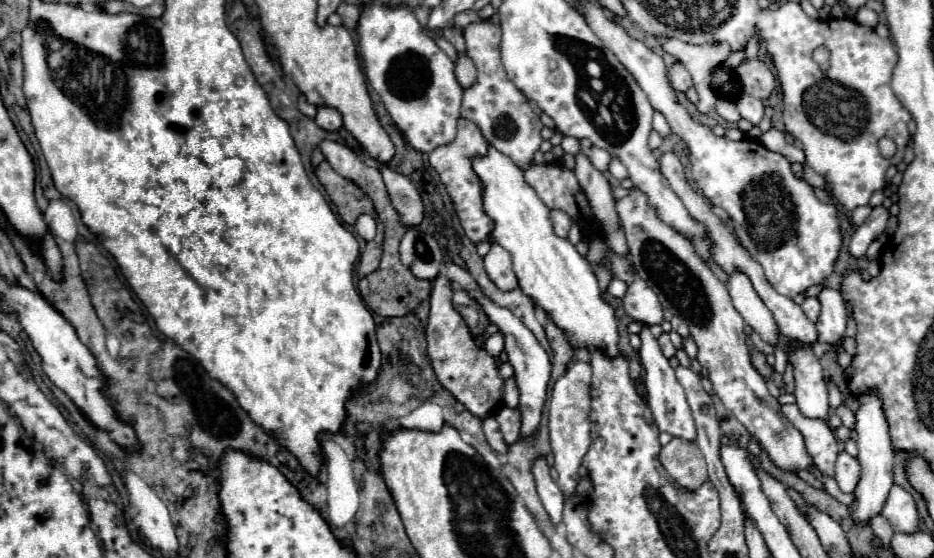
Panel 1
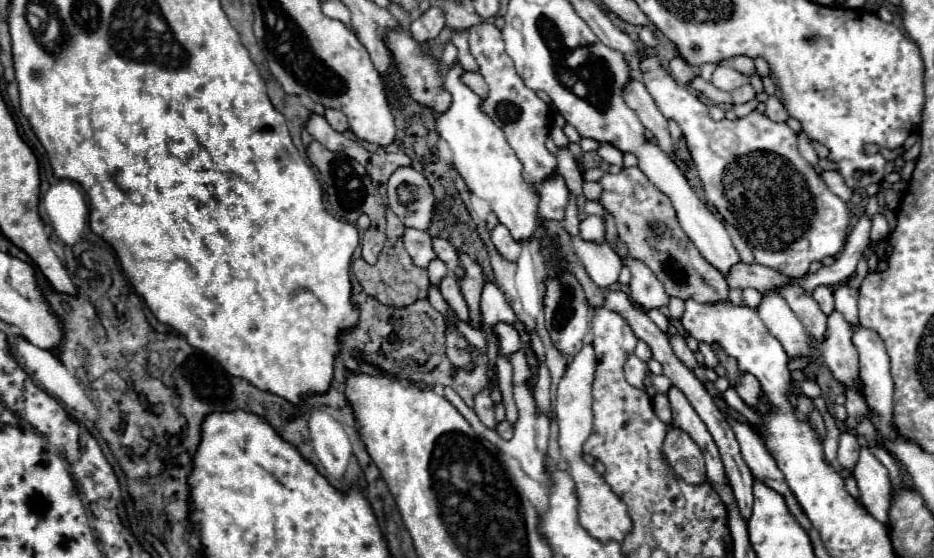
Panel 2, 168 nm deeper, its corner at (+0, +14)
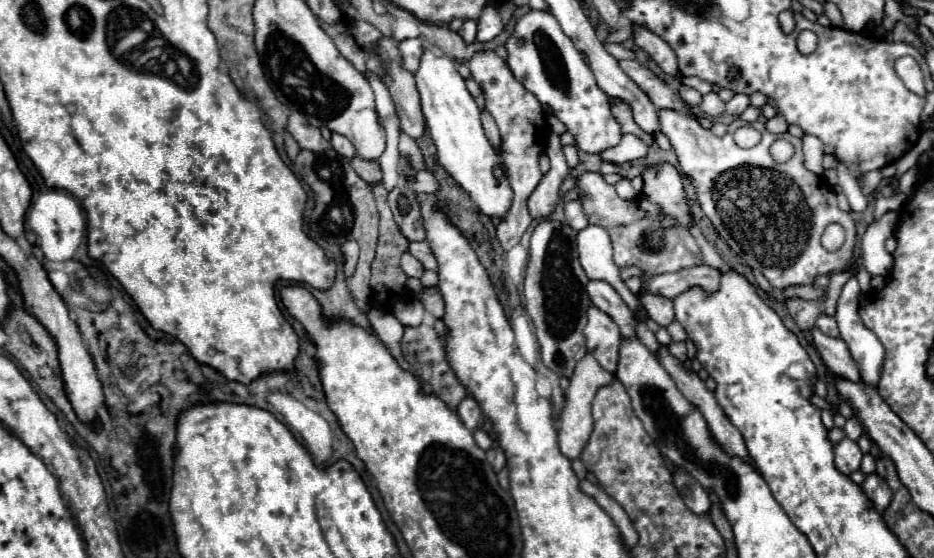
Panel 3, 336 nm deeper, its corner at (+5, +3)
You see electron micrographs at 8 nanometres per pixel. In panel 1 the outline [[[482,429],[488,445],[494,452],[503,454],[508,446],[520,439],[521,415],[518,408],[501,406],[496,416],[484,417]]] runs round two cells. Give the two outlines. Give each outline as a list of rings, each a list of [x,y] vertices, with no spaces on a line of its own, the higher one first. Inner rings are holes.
[[[501,406],[496,412],[496,421],[500,425],[500,432],[504,442],[509,446],[520,439],[521,415],[518,408]]]
[[[489,415],[484,417],[482,421],[482,429],[488,445],[492,447],[494,452],[503,454],[508,451],[508,445],[504,442],[502,432],[500,432],[500,425],[496,421],[495,416]]]

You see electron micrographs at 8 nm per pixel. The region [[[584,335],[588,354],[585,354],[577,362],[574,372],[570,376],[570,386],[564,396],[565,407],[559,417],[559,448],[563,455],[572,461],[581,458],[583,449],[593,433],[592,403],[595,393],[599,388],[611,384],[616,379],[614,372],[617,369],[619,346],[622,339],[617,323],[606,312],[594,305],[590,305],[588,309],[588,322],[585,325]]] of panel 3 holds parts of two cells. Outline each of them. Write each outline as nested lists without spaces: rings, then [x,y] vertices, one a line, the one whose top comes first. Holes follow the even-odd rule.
[[[590,305],[584,335],[587,353],[592,354],[603,369],[614,373],[617,369],[619,346],[622,339],[617,323],[606,312]]]
[[[585,354],[579,362],[577,362],[572,376],[570,376],[570,386],[565,391],[564,408],[559,417],[559,448],[563,455],[570,460],[578,460],[581,458],[583,449],[591,433],[593,433],[594,420],[592,418],[592,403],[595,393],[602,386],[607,386],[616,379],[614,373],[608,372],[595,360],[592,354]]]

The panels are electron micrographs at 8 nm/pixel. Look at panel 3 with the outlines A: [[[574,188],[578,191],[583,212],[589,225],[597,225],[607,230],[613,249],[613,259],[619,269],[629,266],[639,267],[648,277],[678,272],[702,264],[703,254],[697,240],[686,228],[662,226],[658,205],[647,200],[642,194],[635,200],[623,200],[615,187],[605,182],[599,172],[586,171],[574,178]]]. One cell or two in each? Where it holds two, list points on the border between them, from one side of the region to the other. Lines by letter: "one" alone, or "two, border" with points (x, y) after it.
A: one

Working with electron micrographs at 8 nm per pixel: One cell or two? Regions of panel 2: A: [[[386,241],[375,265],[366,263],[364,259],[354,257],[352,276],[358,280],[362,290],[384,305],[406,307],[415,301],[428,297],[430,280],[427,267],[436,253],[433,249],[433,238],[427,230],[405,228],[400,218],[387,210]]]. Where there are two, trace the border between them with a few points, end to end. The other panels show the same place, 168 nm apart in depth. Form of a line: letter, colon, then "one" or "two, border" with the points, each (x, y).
A: two, border (405, 228), (401, 240), (405, 251), (416, 265), (426, 268)

